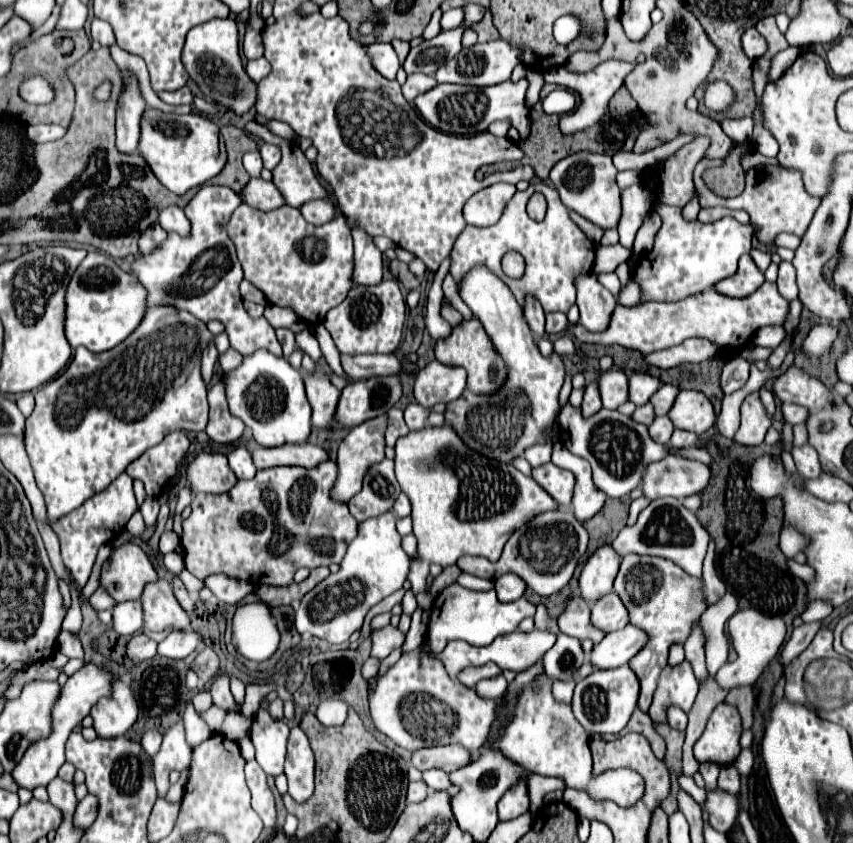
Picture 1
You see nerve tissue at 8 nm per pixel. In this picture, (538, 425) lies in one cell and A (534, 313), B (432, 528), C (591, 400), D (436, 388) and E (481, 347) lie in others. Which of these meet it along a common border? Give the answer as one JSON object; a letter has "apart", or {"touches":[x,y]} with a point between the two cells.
{"A":{"touches":[527,322]},"B":{"touches":[472,448]},"C":"apart","D":{"touches":[456,398]},"E":{"touches":[496,354]}}

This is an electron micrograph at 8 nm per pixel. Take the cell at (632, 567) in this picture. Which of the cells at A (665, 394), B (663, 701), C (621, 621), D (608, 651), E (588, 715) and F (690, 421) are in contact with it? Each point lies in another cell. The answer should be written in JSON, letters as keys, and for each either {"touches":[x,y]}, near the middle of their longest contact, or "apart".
{"A":"apart","B":{"touches":[655,687]},"C":{"touches":[623,605]},"D":{"touches":[644,645]},"E":{"touches":[639,683]},"F":"apart"}

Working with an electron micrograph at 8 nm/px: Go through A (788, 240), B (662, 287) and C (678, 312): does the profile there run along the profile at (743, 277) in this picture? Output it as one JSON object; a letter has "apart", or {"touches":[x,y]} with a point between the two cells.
{"A":"apart","B":{"touches":[731,274]},"C":{"touches":[736,297]}}

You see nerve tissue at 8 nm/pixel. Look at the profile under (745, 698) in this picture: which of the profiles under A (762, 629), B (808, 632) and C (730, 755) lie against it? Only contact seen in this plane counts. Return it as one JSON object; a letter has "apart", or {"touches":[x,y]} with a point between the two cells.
{"A":{"touches":[741,685]},"B":"apart","C":{"touches":[738,712]}}

